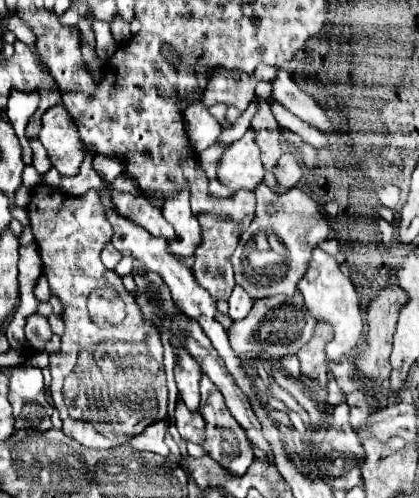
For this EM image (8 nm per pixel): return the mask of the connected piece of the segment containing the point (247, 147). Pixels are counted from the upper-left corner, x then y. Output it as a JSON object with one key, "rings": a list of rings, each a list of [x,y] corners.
{"rings":[[[252,127],[222,155],[218,179],[232,191],[254,191],[254,187],[262,183],[264,167],[260,163],[260,149],[256,145],[256,131]]]}

